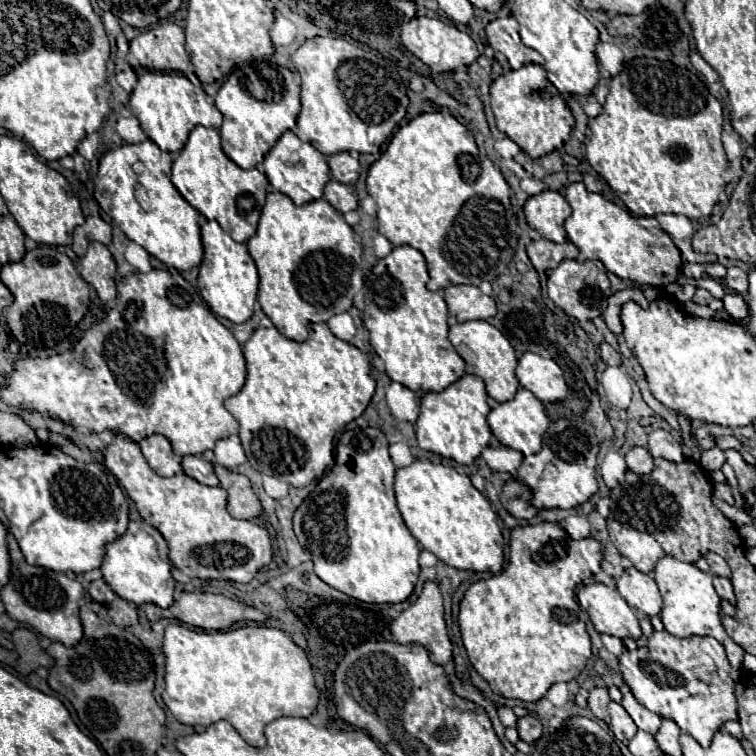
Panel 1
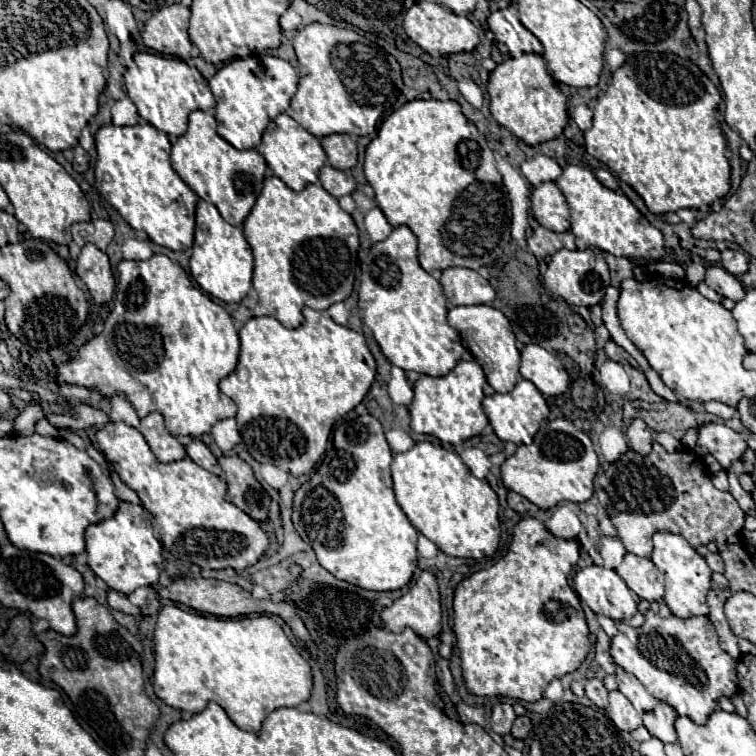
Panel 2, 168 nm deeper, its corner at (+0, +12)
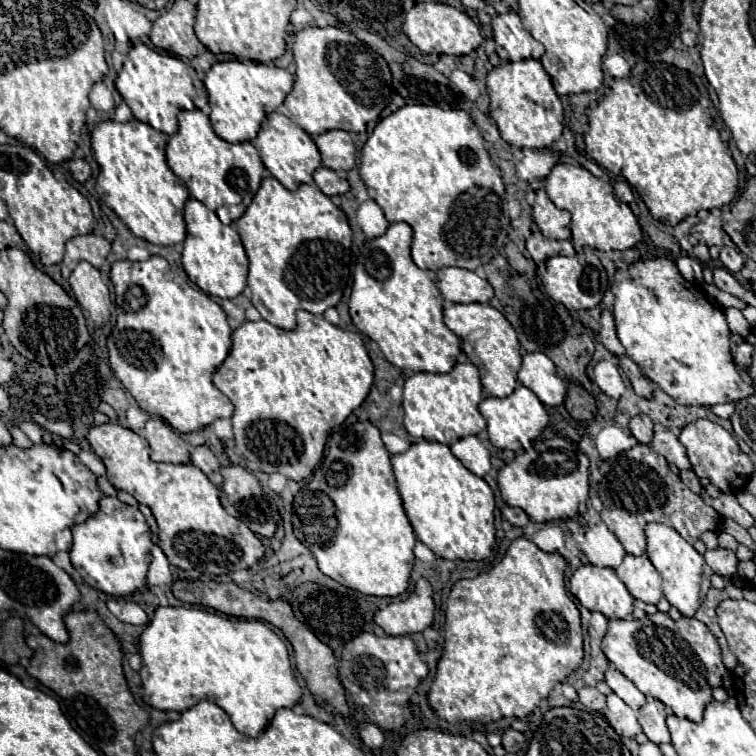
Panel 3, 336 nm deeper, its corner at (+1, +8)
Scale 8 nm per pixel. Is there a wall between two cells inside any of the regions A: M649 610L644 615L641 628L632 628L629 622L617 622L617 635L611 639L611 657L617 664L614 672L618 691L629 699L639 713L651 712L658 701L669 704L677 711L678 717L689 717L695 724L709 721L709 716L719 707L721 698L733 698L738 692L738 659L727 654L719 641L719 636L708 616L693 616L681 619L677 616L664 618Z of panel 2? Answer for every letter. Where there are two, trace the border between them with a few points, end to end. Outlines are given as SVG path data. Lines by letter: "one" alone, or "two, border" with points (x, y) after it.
A: two, border (618, 667), (620, 666), (628, 671), (657, 701)

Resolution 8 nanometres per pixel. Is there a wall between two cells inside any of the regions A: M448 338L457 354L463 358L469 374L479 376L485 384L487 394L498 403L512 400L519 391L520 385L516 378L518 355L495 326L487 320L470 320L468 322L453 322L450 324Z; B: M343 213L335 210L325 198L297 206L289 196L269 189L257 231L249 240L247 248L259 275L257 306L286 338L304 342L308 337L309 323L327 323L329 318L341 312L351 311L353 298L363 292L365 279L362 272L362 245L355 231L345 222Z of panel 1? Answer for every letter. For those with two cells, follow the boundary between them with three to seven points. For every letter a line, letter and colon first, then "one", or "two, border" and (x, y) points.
A: one
B: one

